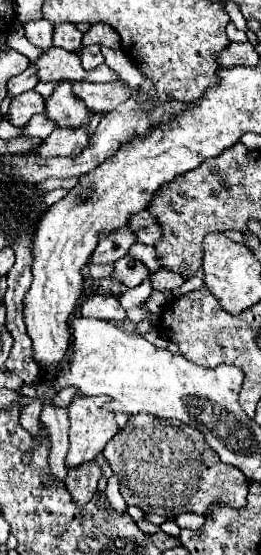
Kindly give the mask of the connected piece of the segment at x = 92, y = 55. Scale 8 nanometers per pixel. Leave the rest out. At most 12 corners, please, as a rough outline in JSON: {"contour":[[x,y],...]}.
{"contour":[[100,45],[84,47],[80,59],[84,69],[104,63]]}

